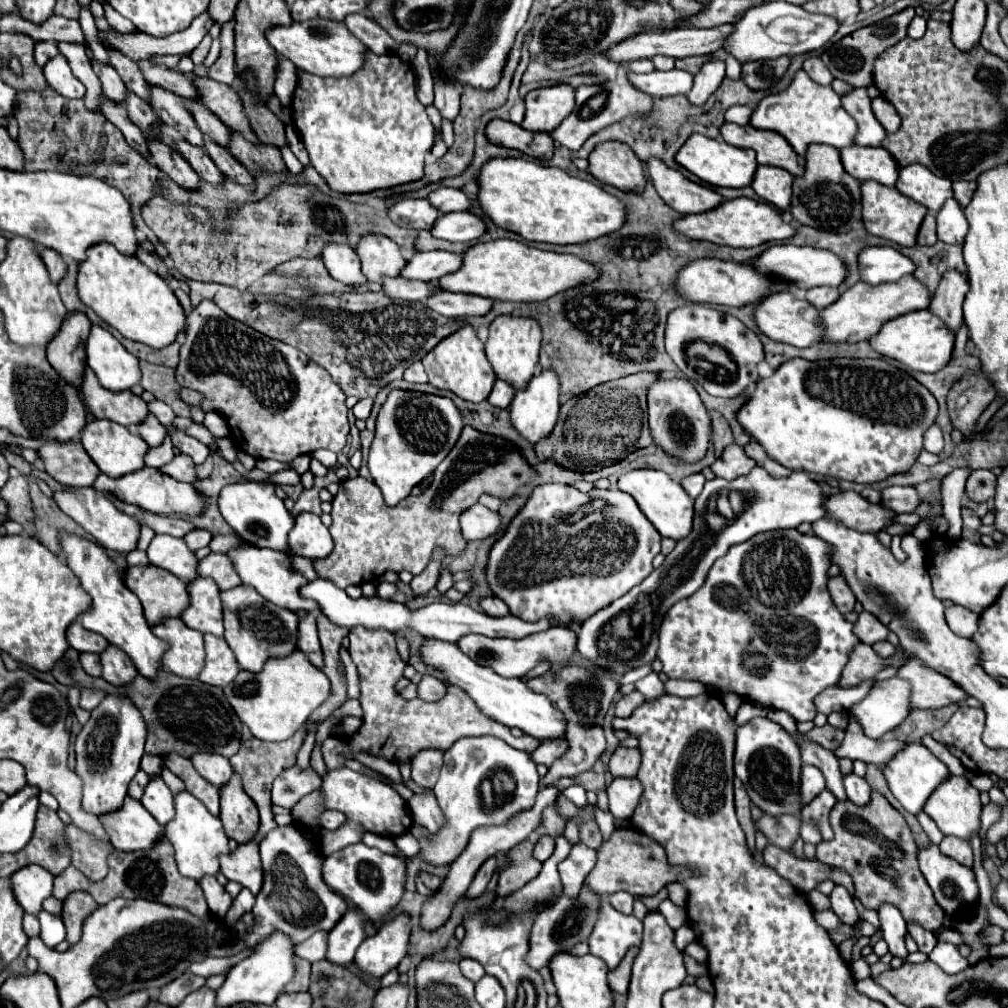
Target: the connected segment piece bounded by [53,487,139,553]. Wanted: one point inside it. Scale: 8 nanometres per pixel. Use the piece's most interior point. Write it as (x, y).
(88, 507)

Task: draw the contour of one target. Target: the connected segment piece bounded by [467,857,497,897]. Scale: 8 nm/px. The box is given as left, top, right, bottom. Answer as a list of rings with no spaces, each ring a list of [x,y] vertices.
[[[489,857],[489,861],[485,861],[485,863],[479,867],[473,883],[471,883],[469,889],[467,889],[467,895],[469,895],[469,897],[479,897],[479,895],[485,891],[487,883],[489,883],[493,871],[495,871],[495,867],[497,867],[497,859],[495,859],[495,857]]]

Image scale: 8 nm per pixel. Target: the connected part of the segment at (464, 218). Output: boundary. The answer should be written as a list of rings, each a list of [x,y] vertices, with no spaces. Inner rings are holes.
[[[467,211],[439,215],[429,233],[445,241],[475,241],[483,235],[485,223]]]

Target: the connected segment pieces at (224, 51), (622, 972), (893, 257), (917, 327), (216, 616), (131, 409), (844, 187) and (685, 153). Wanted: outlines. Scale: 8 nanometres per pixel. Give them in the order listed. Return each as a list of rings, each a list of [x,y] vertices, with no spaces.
[[[233,21],[223,25],[223,31],[221,31],[221,55],[209,67],[209,77],[219,81],[219,83],[225,83],[225,85],[235,83],[237,69],[233,69]]]
[[[631,947],[631,951],[625,955],[625,959],[619,963],[619,967],[615,967],[613,971],[609,971],[609,987],[615,993],[627,993],[629,991],[629,981],[631,981],[631,965],[633,959],[637,957],[639,947]]]
[[[889,245],[865,247],[857,257],[857,265],[861,281],[869,285],[893,283],[915,271],[913,261]]]
[[[927,309],[911,311],[907,315],[889,319],[887,323],[881,325],[877,335],[869,339],[871,347],[883,357],[895,359],[913,371],[925,371],[925,373],[939,371],[951,359],[953,341],[955,341],[955,335]]]
[[[197,577],[187,585],[191,605],[181,615],[183,623],[201,633],[213,633],[223,637],[223,605],[221,591],[213,579]]]
[[[89,367],[85,369],[83,375],[81,395],[85,405],[97,419],[109,419],[123,427],[139,425],[149,415],[147,403],[141,397],[133,395],[131,391],[113,393],[101,387],[99,379],[93,375],[93,371],[89,371]]]
[[[813,145],[807,151],[807,167],[803,177],[793,181],[791,215],[797,223],[831,233],[849,233],[861,219],[861,181],[853,179],[841,165],[839,151],[827,145]]]
[[[691,135],[685,145],[679,149],[675,161],[695,173],[701,181],[715,185],[715,187],[749,187],[757,171],[757,159],[753,149],[739,149],[729,143],[719,143],[705,135]]]

